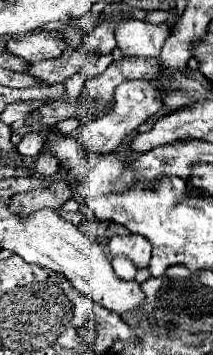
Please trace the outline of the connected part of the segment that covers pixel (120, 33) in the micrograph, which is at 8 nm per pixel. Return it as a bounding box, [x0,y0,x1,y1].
[116,19,170,57]

